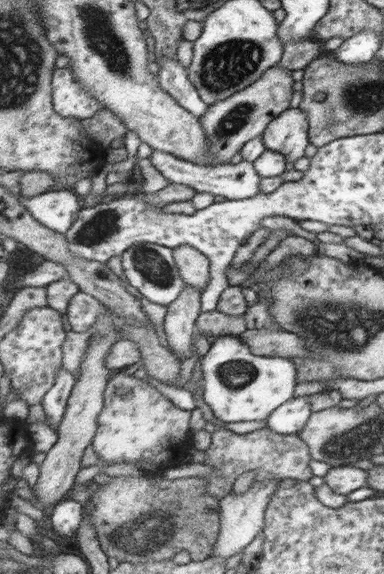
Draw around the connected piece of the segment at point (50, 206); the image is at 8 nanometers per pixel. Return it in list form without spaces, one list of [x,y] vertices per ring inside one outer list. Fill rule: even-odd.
[[[57,188],[32,197],[17,194],[22,205],[45,227],[66,234],[77,221],[83,207],[79,195]]]

